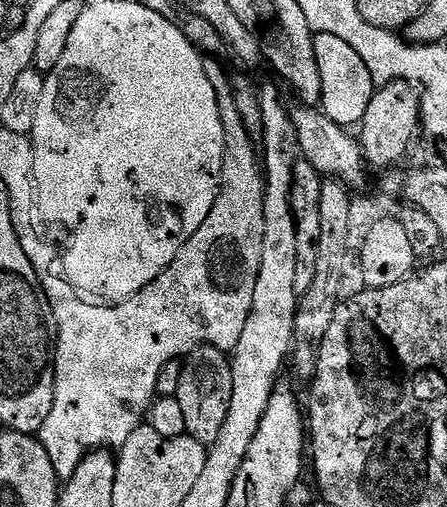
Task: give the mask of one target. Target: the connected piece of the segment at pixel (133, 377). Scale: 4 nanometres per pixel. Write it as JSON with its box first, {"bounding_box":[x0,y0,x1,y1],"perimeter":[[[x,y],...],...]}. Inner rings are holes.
{"bounding_box":[39,72,265,479],"perimeter":[[[216,72],[212,74],[212,78],[219,111],[223,119],[225,162],[221,168],[221,190],[217,193],[215,207],[211,207],[211,215],[207,215],[207,219],[203,219],[203,227],[199,227],[199,231],[195,231],[195,235],[191,235],[191,239],[187,239],[187,243],[179,251],[179,255],[175,255],[175,259],[161,272],[159,279],[155,279],[147,287],[143,287],[143,291],[139,291],[134,297],[126,297],[122,301],[125,306],[124,311],[117,310],[114,313],[107,313],[107,317],[105,317],[107,323],[105,321],[101,323],[101,313],[99,312],[77,313],[77,321],[65,321],[65,317],[61,317],[61,324],[55,327],[55,360],[53,363],[55,367],[55,403],[51,403],[51,415],[47,415],[47,423],[43,423],[39,440],[41,446],[47,451],[47,455],[51,455],[51,463],[55,467],[58,478],[67,479],[71,475],[75,475],[75,467],[79,467],[79,463],[88,453],[93,453],[96,449],[113,447],[109,445],[120,447],[127,443],[131,433],[146,420],[149,406],[157,397],[156,383],[159,371],[163,370],[166,363],[184,358],[193,350],[198,349],[200,345],[214,345],[216,349],[232,351],[235,343],[239,343],[239,335],[243,335],[243,326],[247,323],[247,315],[251,315],[251,299],[255,299],[255,279],[259,279],[259,263],[263,263],[263,203],[265,202],[263,169],[259,164],[258,150],[255,148],[248,131],[243,127],[243,121],[239,119],[239,111],[235,111],[233,86],[230,78],[228,76],[225,78],[223,74]],[[75,327],[81,329],[81,335],[85,337],[83,339],[83,343],[87,343],[85,351],[75,349],[75,337],[71,337],[75,333]]]}

